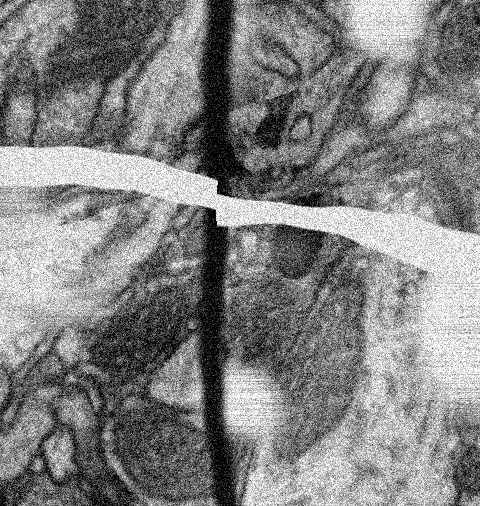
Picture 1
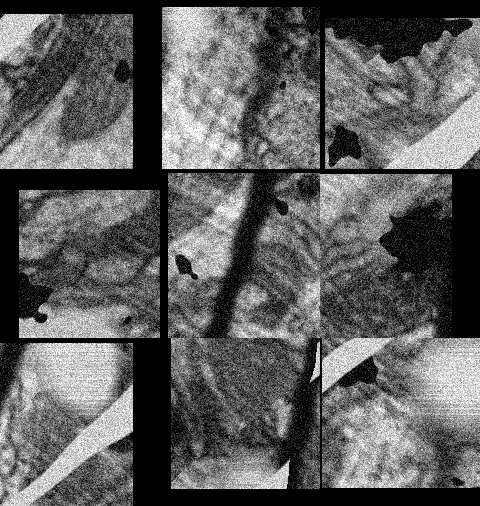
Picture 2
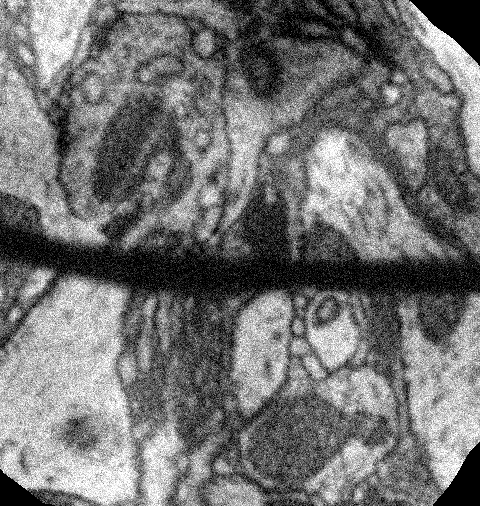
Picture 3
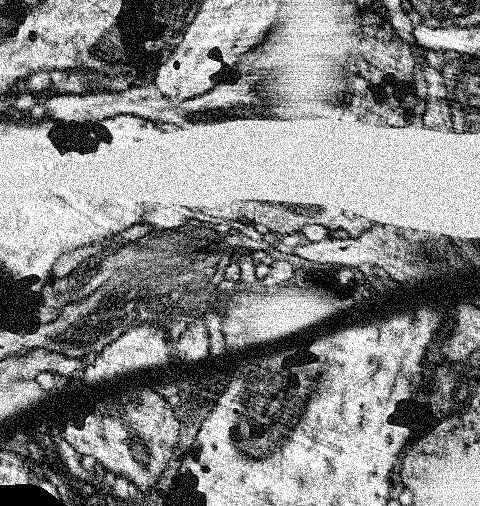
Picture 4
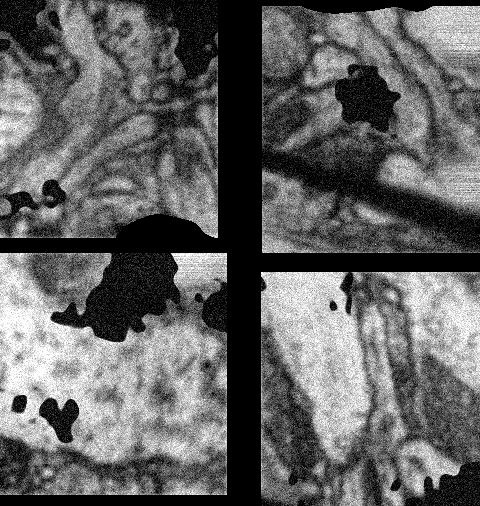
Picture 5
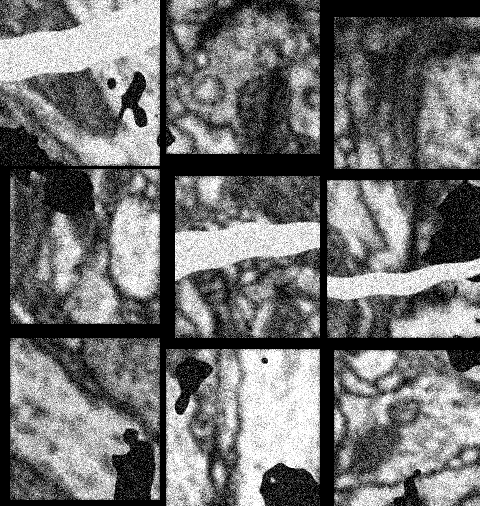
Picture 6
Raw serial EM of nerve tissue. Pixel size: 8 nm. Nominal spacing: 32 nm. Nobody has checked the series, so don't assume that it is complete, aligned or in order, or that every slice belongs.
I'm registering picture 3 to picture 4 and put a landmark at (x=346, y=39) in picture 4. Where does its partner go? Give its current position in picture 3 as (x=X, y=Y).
(x=117, y=74)

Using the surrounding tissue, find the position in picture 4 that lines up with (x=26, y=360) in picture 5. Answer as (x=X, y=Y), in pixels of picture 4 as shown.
(x=317, y=498)

